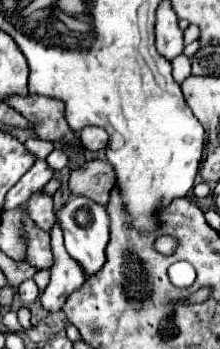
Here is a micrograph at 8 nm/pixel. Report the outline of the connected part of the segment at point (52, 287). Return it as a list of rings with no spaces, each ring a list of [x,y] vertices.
[[[59,224],[53,226],[51,230],[51,252],[53,252],[53,266],[49,268],[51,272],[51,282],[45,288],[45,292],[41,294],[41,304],[45,310],[49,312],[57,312],[63,308],[67,296],[75,290],[79,290],[79,286],[85,282],[85,274],[83,268],[67,254],[65,246],[63,246],[63,232],[59,228]]]

